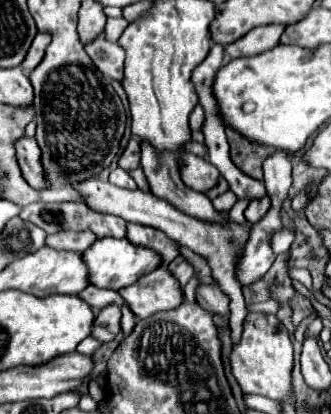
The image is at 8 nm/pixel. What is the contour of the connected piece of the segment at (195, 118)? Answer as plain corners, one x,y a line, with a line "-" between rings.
198,104
189,116
189,124
191,124
191,130
193,130
193,132
201,132
201,128
203,128
204,116
205,113
203,108

